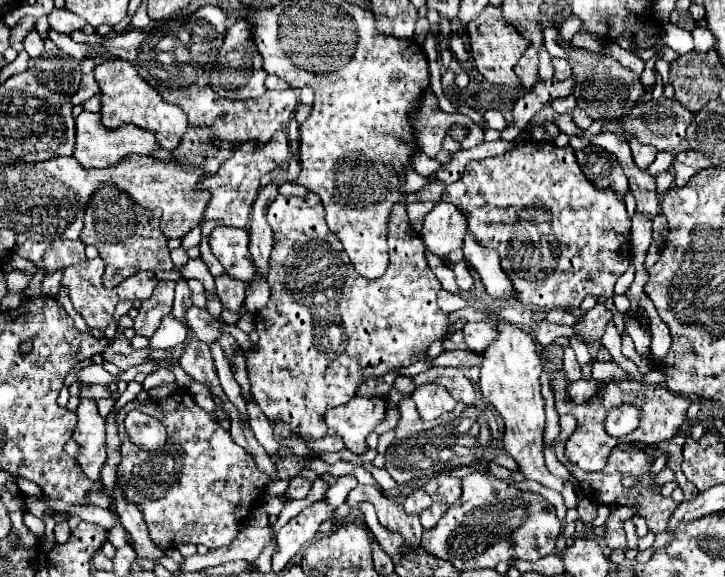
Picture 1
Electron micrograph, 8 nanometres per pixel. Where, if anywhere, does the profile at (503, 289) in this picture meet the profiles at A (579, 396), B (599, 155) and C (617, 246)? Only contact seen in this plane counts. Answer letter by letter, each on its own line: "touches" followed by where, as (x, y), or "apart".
A: apart
B: apart
C: touches (499, 261)

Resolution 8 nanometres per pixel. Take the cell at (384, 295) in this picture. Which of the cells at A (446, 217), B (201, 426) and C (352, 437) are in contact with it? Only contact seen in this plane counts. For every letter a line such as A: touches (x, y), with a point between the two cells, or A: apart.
A: touches (423, 242)
B: touches (287, 426)
C: touches (335, 407)

